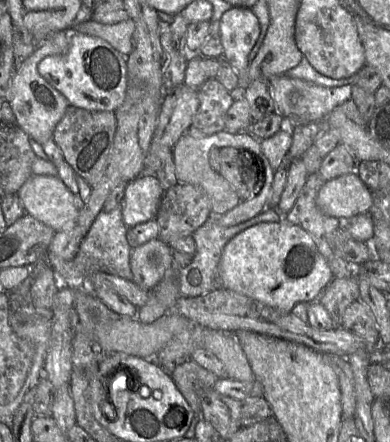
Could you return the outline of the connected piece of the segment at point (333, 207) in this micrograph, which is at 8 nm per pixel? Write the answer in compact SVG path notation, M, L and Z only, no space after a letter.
M354 171L327 181L318 192L316 204L324 214L347 220L370 211L373 193Z

